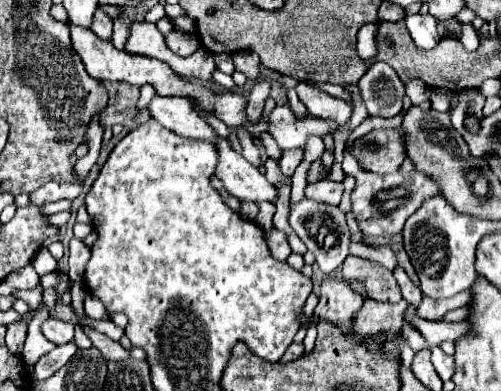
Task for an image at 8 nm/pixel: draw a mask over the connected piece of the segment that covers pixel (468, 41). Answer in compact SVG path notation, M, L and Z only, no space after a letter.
M462 24L460 41L467 51L475 51L479 46L479 39L476 30L471 24Z

